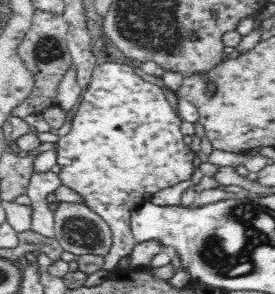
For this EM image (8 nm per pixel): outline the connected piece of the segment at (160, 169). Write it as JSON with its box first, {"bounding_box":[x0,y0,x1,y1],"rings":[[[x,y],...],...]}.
{"bounding_box":[56,63,195,272],"rings":[[[119,63],[96,66],[90,84],[82,90],[80,101],[73,110],[70,132],[61,136],[56,144],[61,183],[77,192],[81,196],[81,205],[101,216],[111,228],[113,245],[104,257],[103,269],[113,272],[117,263],[126,261],[137,244],[130,228],[131,211],[150,201],[159,189],[185,181],[194,172],[195,154],[189,151],[189,144],[183,142],[184,135],[180,130],[182,119],[177,110],[171,106],[161,87],[143,81],[133,70],[132,66]]]}

